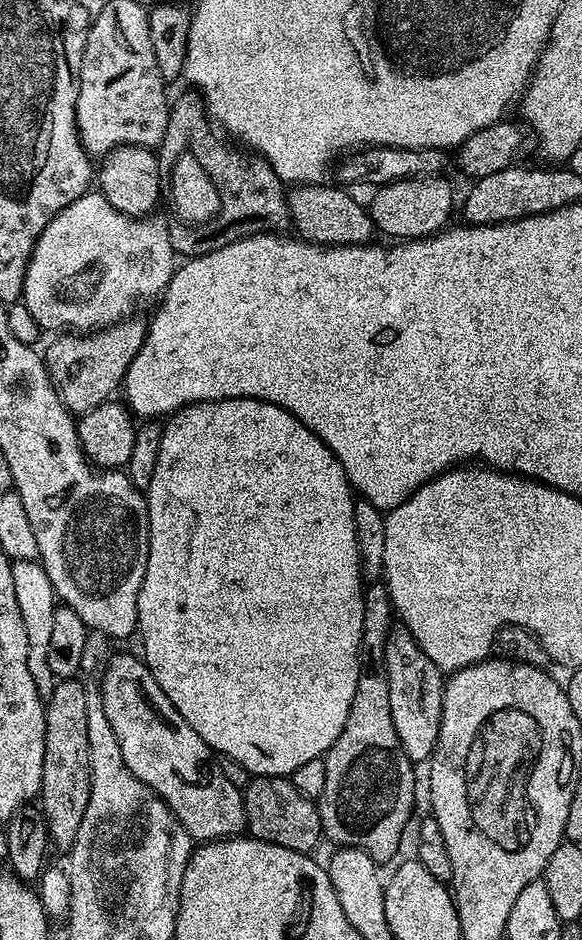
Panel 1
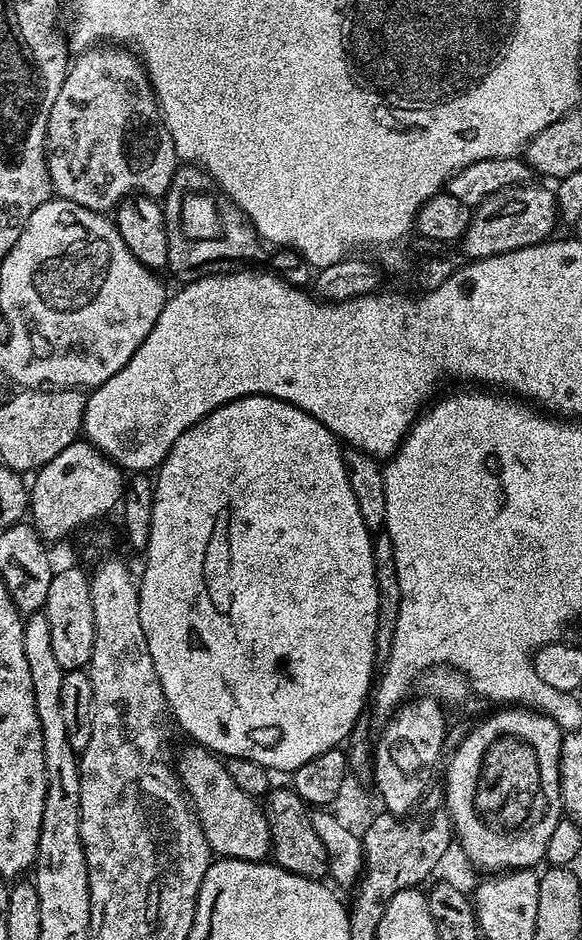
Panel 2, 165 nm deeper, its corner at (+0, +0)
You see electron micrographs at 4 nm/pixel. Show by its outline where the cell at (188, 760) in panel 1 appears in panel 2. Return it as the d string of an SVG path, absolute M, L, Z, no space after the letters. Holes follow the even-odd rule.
M195 742L187 746L189 748L182 749L180 757L174 761L174 767L180 778L180 787L206 834L208 847L220 858L267 861L272 851L270 826L257 797L238 790L238 785L230 779L227 763L215 752L209 752Z

